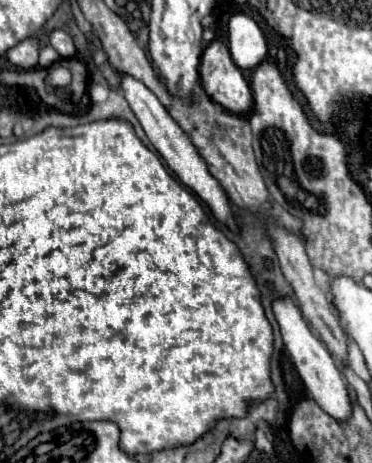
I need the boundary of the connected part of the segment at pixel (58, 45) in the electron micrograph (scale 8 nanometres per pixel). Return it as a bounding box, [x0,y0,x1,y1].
[51,30,77,58]

